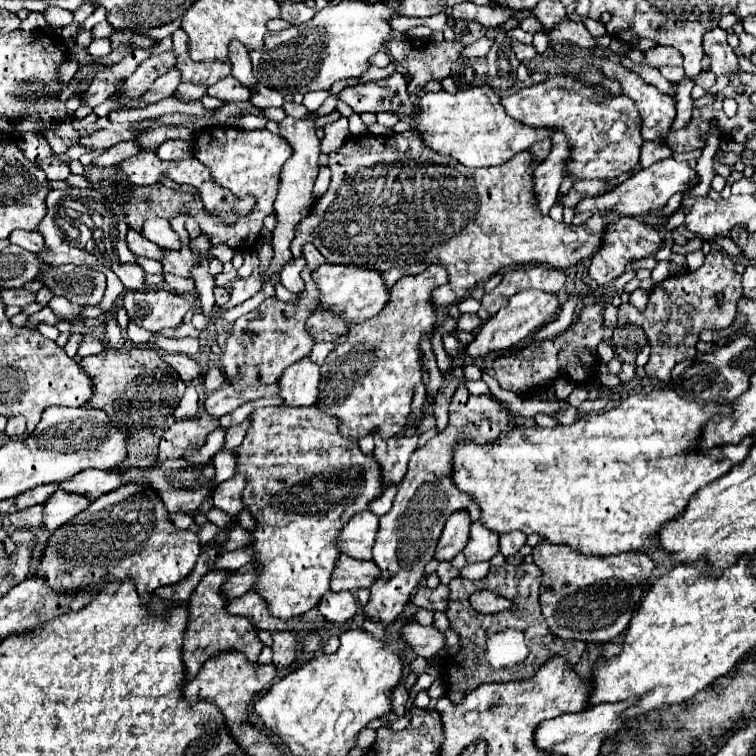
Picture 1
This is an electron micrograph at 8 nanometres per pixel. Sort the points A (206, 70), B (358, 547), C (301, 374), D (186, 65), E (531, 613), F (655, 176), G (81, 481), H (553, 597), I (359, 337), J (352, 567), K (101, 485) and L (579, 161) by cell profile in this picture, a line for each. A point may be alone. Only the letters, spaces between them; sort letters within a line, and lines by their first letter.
A D
B
C
E
F
G K
H
I
J
L

